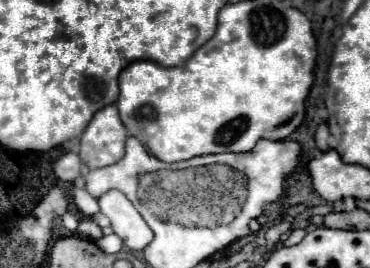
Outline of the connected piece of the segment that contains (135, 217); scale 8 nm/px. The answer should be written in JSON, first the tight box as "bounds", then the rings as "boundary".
{"bounds":[98,191,152,251],"boundary":[[[108,191],[98,197],[98,205],[100,211],[110,219],[110,229],[124,241],[128,249],[142,251],[150,243],[152,231],[124,193]]]}

